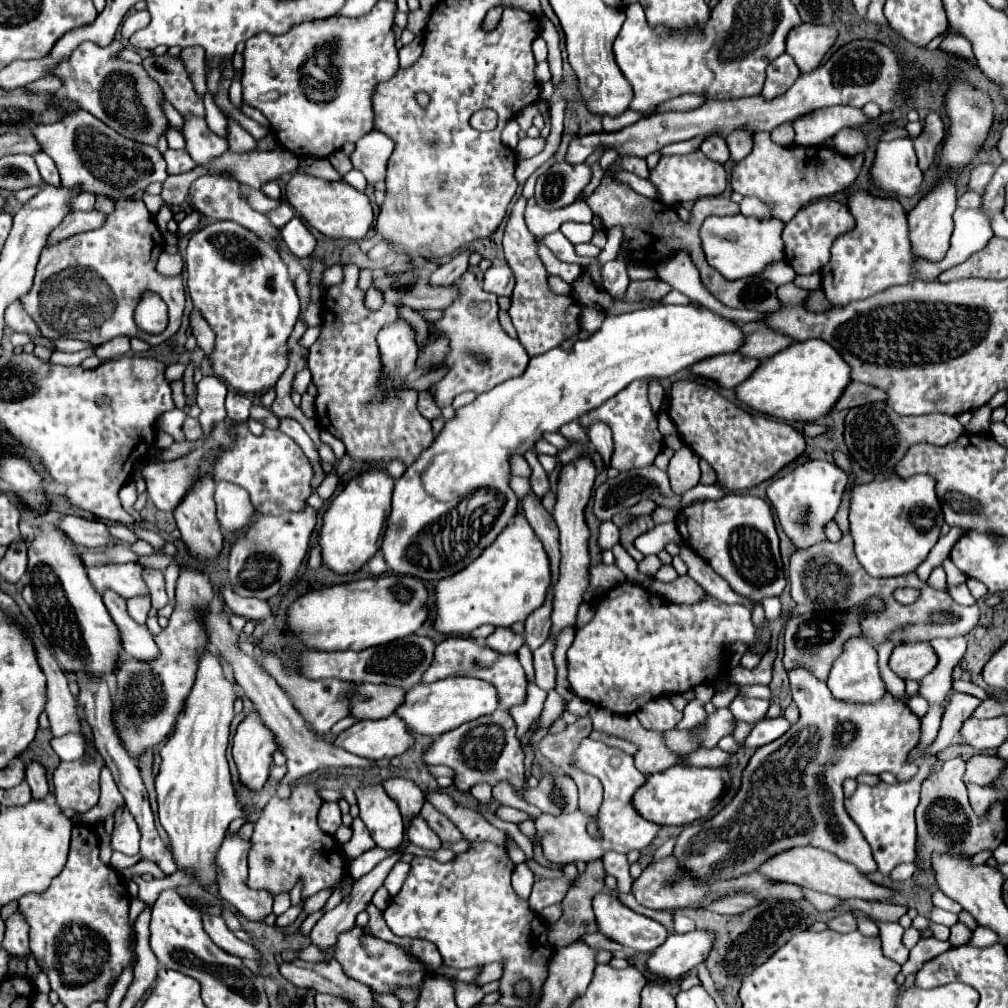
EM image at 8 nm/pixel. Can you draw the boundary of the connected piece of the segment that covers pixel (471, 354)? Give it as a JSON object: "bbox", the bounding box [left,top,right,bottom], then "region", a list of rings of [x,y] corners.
{"bbox":[431,271,529,407],"region":[[[469,271],[455,285],[461,289],[461,295],[453,301],[451,307],[445,309],[445,315],[435,323],[451,339],[451,355],[445,361],[451,369],[439,383],[431,387],[435,391],[439,407],[451,405],[453,397],[463,391],[485,393],[511,377],[519,377],[521,373],[525,373],[529,363],[529,355],[519,339],[509,337],[497,321],[497,297],[483,291]]]}

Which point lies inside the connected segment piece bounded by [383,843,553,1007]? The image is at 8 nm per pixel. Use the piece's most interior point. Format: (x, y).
(467, 907)

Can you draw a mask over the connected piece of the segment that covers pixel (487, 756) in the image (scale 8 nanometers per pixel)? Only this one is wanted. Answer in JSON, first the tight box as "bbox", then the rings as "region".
{"bbox":[423,709,527,795],"region":[[[497,709],[491,715],[483,715],[483,719],[473,719],[463,723],[431,741],[427,751],[423,753],[423,761],[427,765],[447,765],[455,771],[453,785],[461,793],[469,793],[473,785],[487,783],[497,785],[499,781],[507,781],[519,795],[527,789],[525,783],[525,765],[523,765],[523,749],[515,735],[517,727],[511,715],[505,709]]]}

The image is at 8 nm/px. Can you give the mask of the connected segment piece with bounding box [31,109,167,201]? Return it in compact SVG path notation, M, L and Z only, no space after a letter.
M85 109L67 111L59 123L39 123L39 127L35 127L31 133L37 139L41 151L55 161L65 187L81 185L83 191L107 195L117 201L139 195L153 181L163 183L167 179L165 159L155 147L121 137Z

